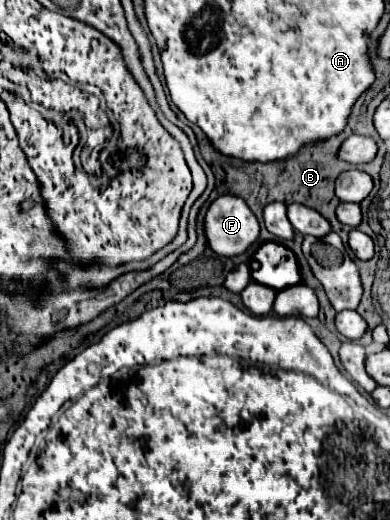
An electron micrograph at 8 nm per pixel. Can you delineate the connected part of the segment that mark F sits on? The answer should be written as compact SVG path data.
M221 195L207 209L205 237L217 255L241 255L259 237L259 221L241 197Z

